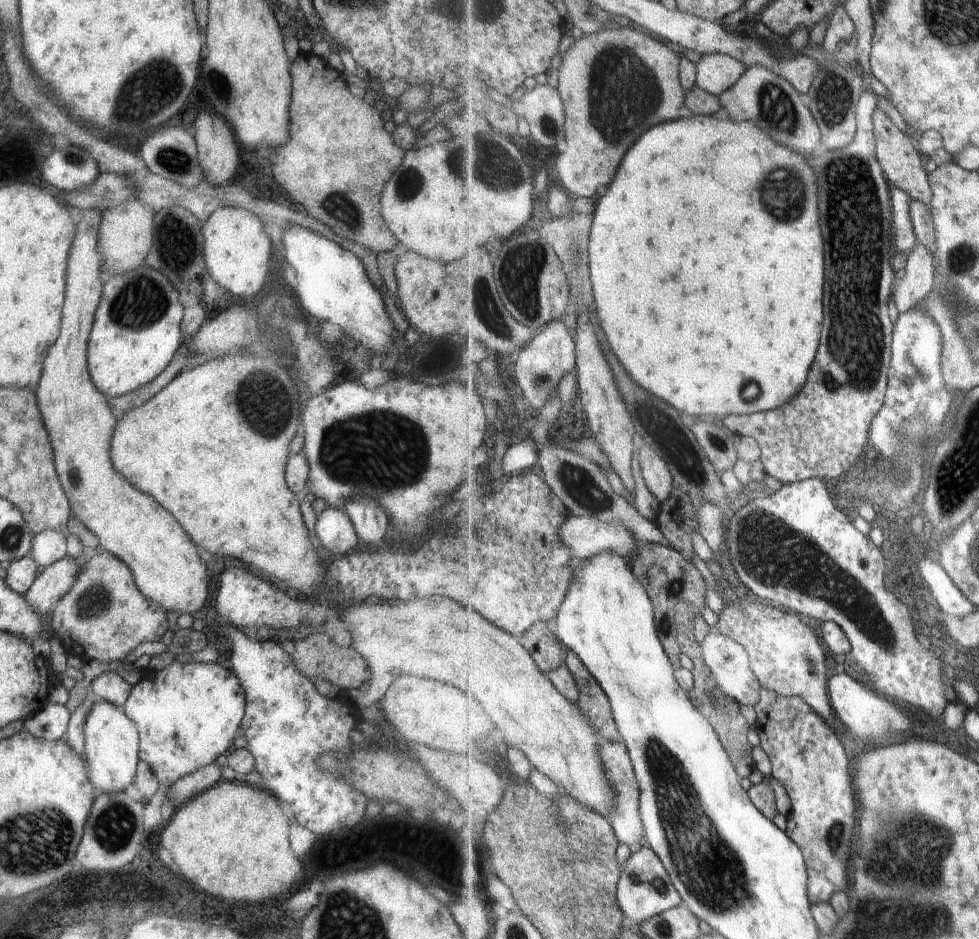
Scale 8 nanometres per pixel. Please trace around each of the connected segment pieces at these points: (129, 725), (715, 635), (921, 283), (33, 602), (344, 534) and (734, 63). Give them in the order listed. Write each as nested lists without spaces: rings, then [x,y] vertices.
[[[95,699],[93,706],[87,710],[83,724],[83,754],[85,776],[95,792],[125,792],[132,784],[136,772],[138,734],[137,728],[121,708],[109,702]]]
[[[713,630],[706,640],[701,642],[703,658],[711,670],[719,689],[739,706],[757,706],[759,704],[759,688],[762,687],[759,678],[751,669],[751,658],[747,650],[738,641]]]
[[[921,242],[911,252],[905,267],[905,277],[897,280],[895,307],[899,314],[917,307],[923,298],[933,292],[935,286],[936,258]]]
[[[64,555],[45,567],[35,578],[34,584],[31,584],[23,594],[23,600],[27,602],[27,606],[37,614],[45,614],[53,610],[57,600],[71,588],[71,582],[75,580],[81,568],[79,564],[84,562],[83,558],[81,556],[79,560],[73,560]]]
[[[325,508],[315,520],[315,542],[326,557],[334,558],[358,548],[349,518],[339,508]]]
[[[721,53],[703,55],[696,68],[696,85],[717,97],[735,87],[748,70],[742,61]]]

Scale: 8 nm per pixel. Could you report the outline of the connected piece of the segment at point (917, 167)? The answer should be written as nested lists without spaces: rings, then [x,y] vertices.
[[[879,107],[875,110],[874,124],[875,137],[878,142],[878,160],[890,185],[903,189],[914,201],[923,202],[925,206],[929,206],[929,210],[932,210],[933,190],[927,170],[921,160],[923,155],[917,150],[915,143],[899,130],[895,122]]]

